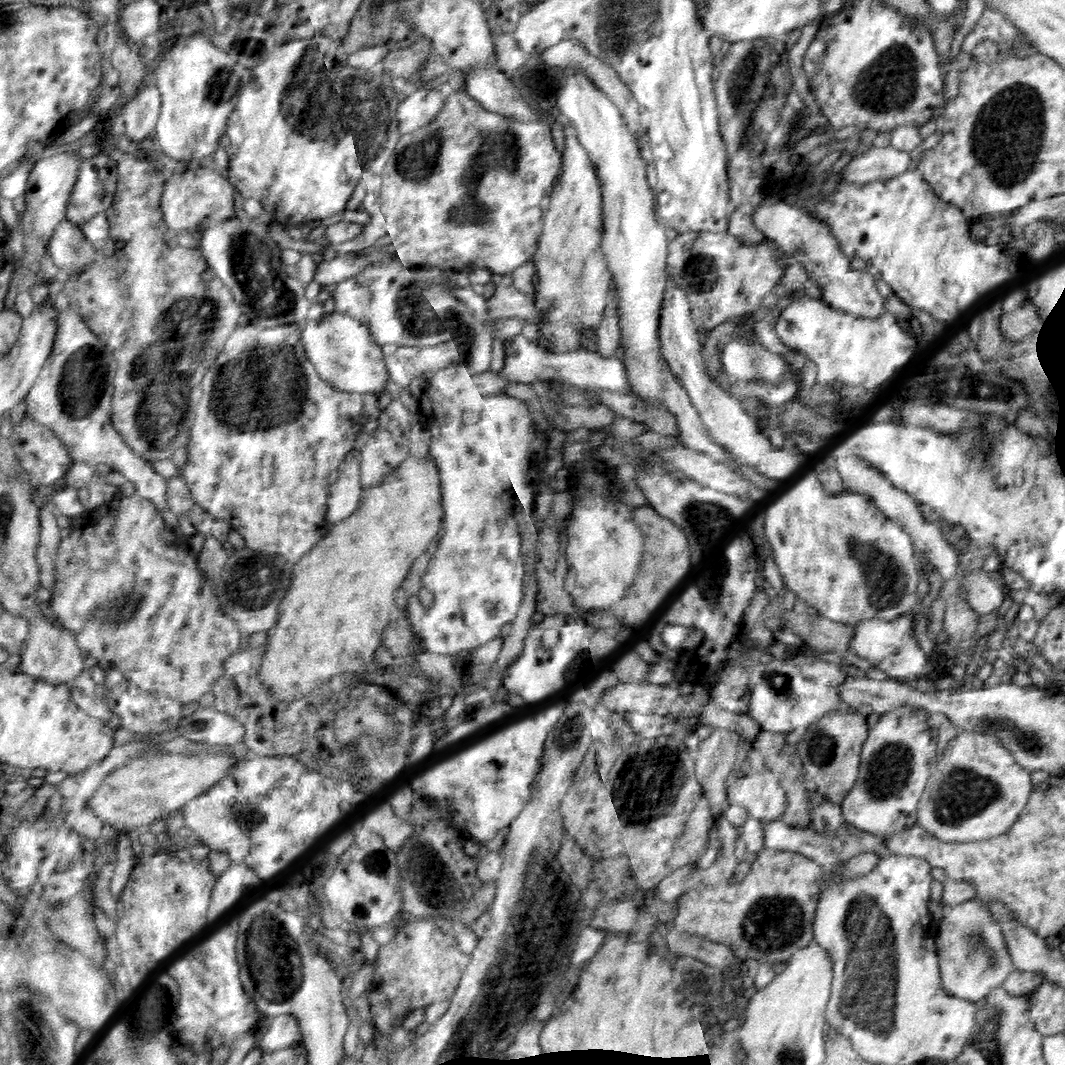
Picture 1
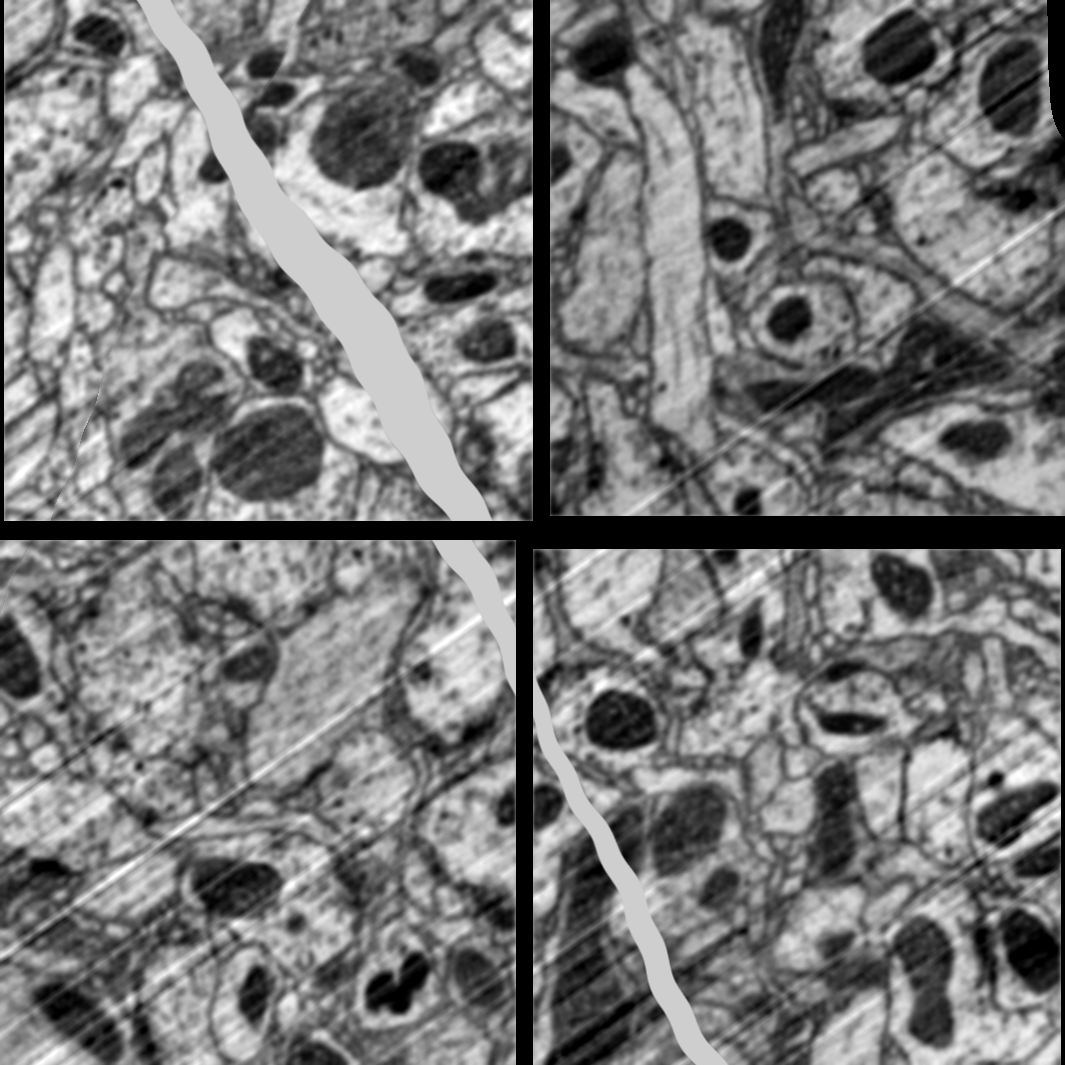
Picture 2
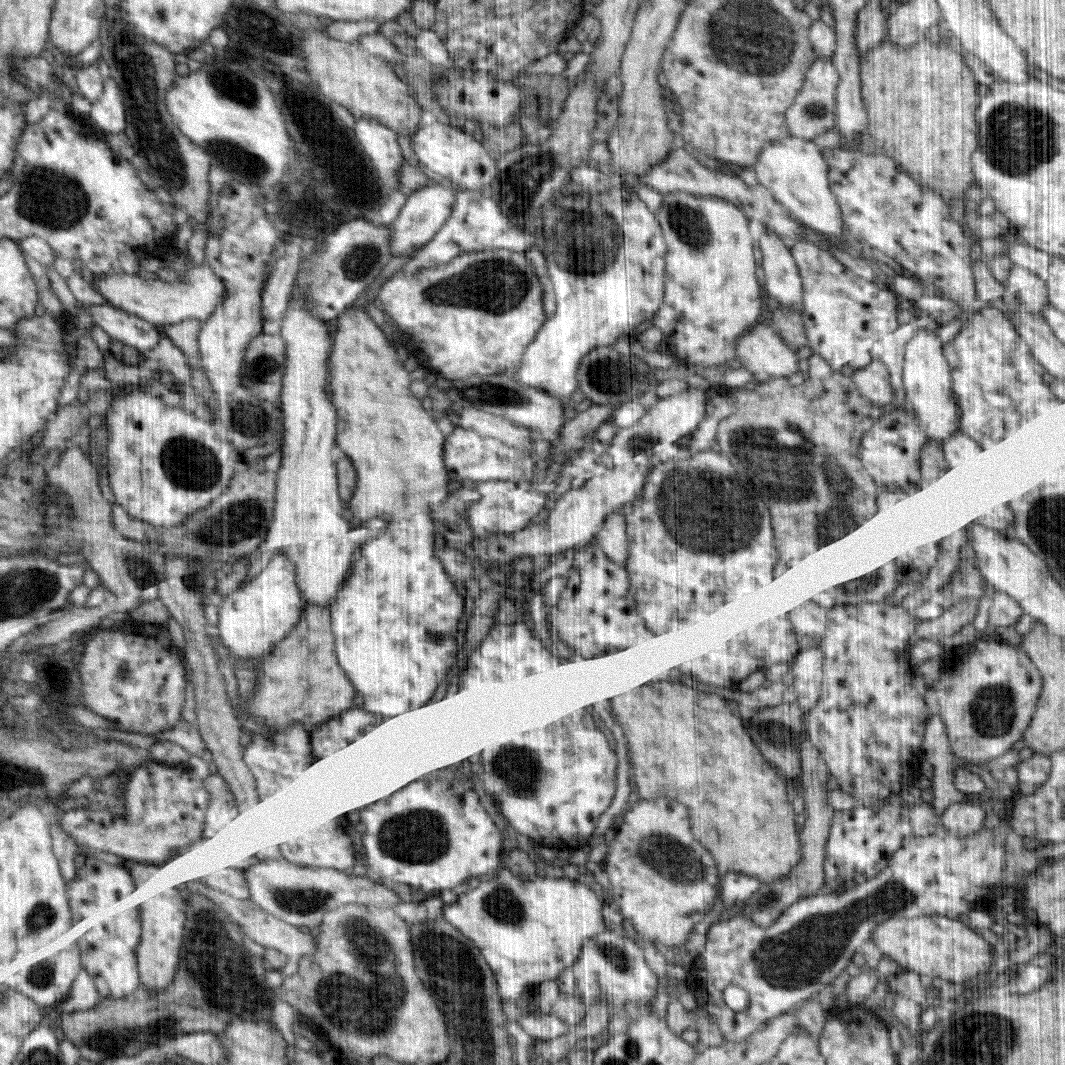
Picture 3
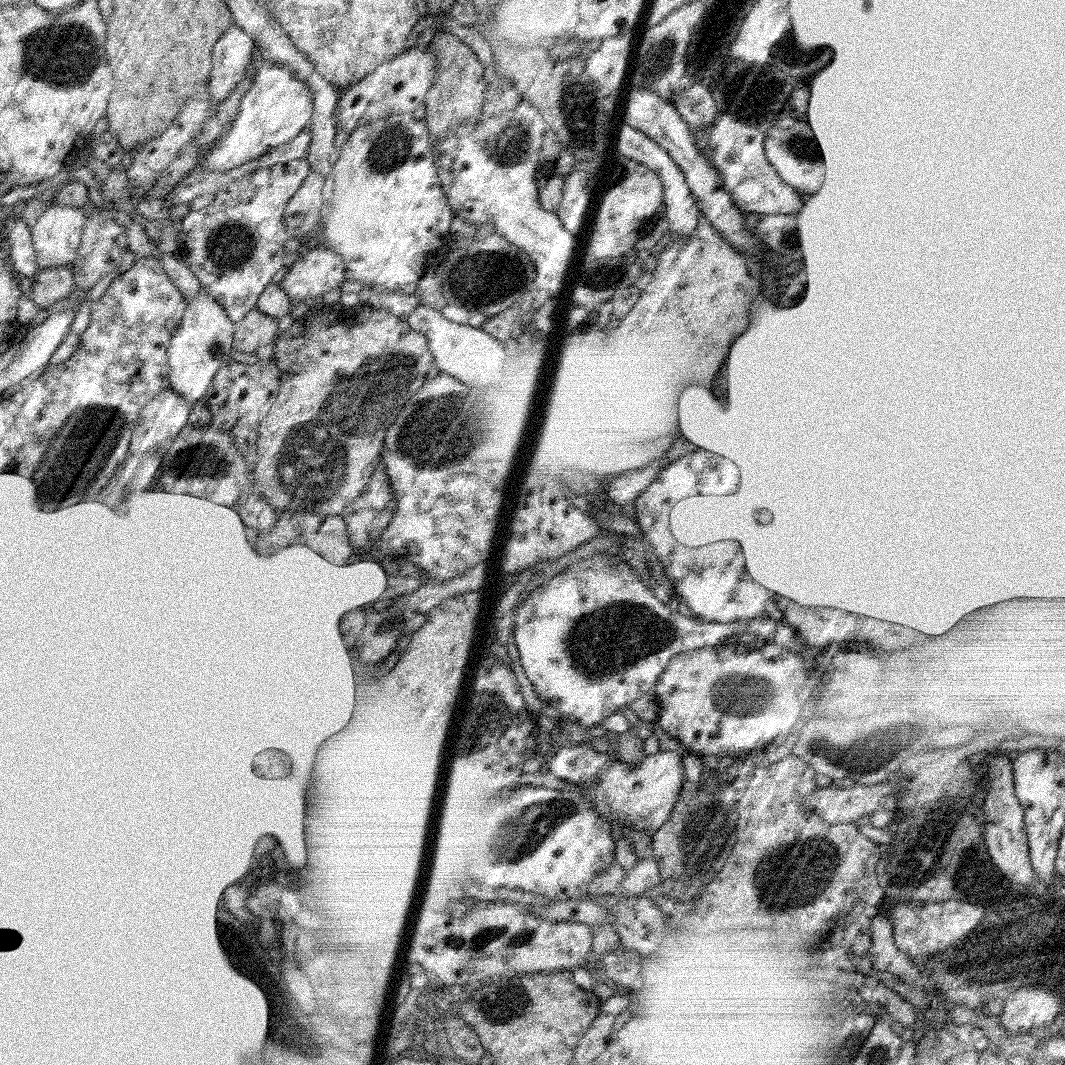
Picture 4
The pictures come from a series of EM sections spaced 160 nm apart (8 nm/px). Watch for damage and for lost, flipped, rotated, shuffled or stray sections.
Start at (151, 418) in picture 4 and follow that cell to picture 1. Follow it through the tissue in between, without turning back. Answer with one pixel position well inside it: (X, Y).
(2, 332)

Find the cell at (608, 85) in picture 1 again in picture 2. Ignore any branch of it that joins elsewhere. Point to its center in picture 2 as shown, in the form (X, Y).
(597, 18)

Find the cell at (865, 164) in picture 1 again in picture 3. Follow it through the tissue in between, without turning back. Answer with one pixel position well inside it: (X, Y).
(162, 303)

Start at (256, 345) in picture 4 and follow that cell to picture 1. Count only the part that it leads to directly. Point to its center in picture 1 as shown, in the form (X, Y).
(68, 249)

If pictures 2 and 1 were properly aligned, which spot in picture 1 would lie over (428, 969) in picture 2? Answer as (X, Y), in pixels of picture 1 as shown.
(389, 873)

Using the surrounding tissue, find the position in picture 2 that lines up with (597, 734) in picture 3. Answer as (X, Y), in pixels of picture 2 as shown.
(403, 648)

